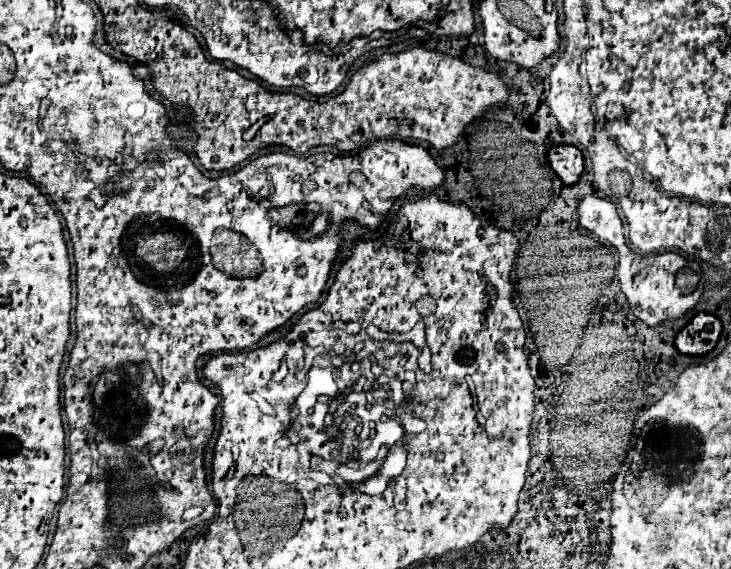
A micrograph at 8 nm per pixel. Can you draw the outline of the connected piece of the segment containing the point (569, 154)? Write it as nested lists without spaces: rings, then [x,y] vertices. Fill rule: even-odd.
[[[558,144],[546,152],[550,168],[562,178],[564,184],[574,184],[584,168],[582,152],[570,144]]]

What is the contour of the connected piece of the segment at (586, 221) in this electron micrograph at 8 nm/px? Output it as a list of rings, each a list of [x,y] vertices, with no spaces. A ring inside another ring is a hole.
[[[594,194],[584,196],[578,200],[576,214],[578,214],[580,226],[590,230],[600,240],[612,244],[614,248],[618,248],[620,244],[626,244],[622,222],[616,212],[615,204],[610,200],[598,198]]]

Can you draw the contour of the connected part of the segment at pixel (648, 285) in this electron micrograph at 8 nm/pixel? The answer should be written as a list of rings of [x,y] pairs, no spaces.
[[[632,250],[624,252],[624,256],[620,256],[618,268],[616,268],[616,276],[620,280],[622,292],[626,294],[632,314],[638,316],[642,322],[656,326],[668,318],[678,318],[682,316],[686,310],[694,308],[700,301],[700,292],[693,292],[684,295],[675,286],[676,272],[688,264],[688,260],[678,254],[678,252],[660,252],[660,254],[648,254],[648,256],[638,256]]]

